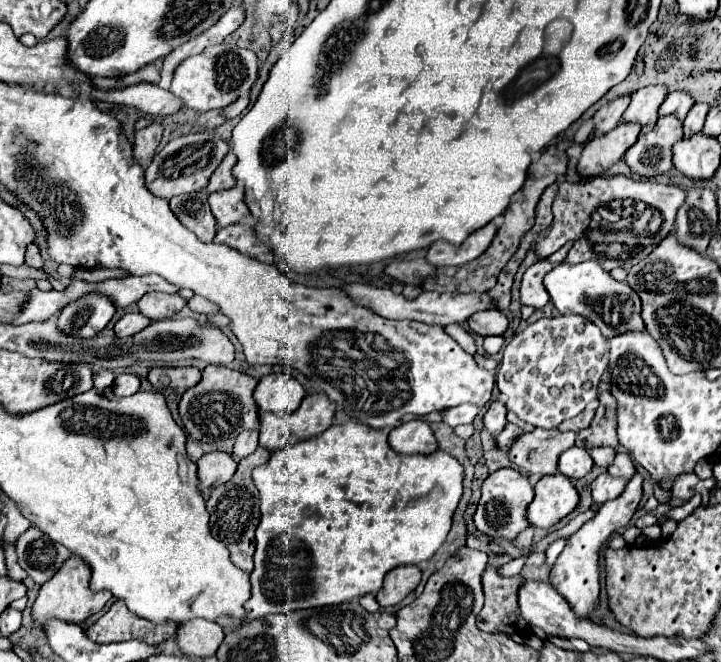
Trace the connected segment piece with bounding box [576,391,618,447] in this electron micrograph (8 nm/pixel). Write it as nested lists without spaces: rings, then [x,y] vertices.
[[[610,391],[600,393],[600,407],[594,415],[594,421],[590,425],[590,429],[584,429],[578,433],[576,437],[576,445],[580,447],[616,447],[618,439],[616,439],[616,399],[612,397]]]

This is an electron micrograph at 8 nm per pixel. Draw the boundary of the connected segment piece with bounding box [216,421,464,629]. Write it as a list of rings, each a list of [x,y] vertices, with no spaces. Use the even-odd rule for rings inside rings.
[[[346,421],[342,425],[332,425],[326,429],[322,435],[298,441],[290,447],[280,449],[278,453],[272,453],[266,465],[260,465],[258,469],[252,471],[252,481],[260,493],[260,523],[256,527],[256,555],[254,555],[254,571],[250,573],[250,583],[252,583],[252,597],[246,601],[246,617],[244,619],[232,619],[232,617],[218,617],[216,623],[222,629],[234,629],[240,627],[242,623],[248,623],[252,619],[260,619],[270,613],[290,613],[296,609],[310,609],[310,607],[324,607],[324,605],[338,605],[344,601],[358,599],[360,595],[366,593],[378,593],[382,587],[384,575],[398,567],[398,565],[418,565],[422,561],[432,559],[432,555],[438,551],[438,547],[446,541],[446,535],[452,527],[452,515],[458,507],[458,501],[462,497],[462,465],[448,455],[446,451],[436,451],[432,455],[400,455],[390,449],[388,445],[388,435],[380,429],[372,429],[364,423],[354,423]]]

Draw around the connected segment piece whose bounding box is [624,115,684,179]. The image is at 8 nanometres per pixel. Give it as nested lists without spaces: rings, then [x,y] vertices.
[[[676,115],[660,117],[650,133],[640,133],[624,159],[640,177],[664,175],[672,169],[672,145],[682,137],[682,121]]]

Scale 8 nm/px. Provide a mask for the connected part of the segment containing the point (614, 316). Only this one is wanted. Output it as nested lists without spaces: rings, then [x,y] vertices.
[[[596,261],[584,263],[560,263],[546,277],[544,287],[554,303],[554,307],[562,313],[580,313],[594,325],[598,325],[604,337],[614,337],[618,333],[626,333],[630,329],[644,329],[640,319],[640,297],[630,289],[630,285],[620,283],[610,277]]]

